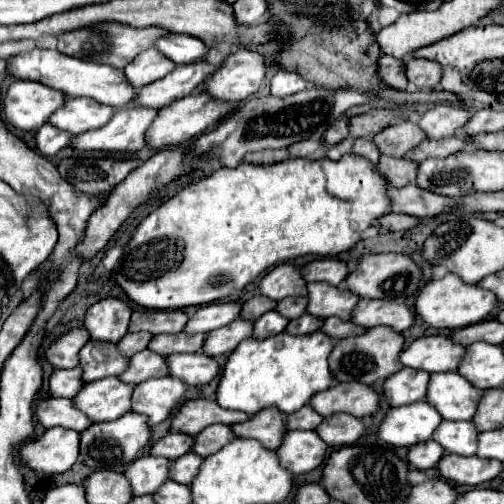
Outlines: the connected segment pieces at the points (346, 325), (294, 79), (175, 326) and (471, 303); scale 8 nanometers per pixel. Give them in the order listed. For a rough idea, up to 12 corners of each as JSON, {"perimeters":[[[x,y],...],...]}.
{"perimeters":[[[339,317],[325,319],[323,333],[335,341],[363,335],[367,329]],[[279,69],[271,79],[271,95],[287,97],[309,81],[301,73]],[[137,309],[129,331],[181,333],[183,309]],[[455,273],[429,281],[415,303],[425,323],[463,329],[499,305]]]}

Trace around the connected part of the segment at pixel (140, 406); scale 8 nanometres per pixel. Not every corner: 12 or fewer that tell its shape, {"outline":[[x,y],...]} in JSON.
{"outline":[[147,379],[133,391],[133,411],[149,425],[165,421],[185,399],[183,381]]}

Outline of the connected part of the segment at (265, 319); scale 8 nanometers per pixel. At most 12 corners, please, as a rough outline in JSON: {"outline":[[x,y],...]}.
{"outline":[[269,311],[255,321],[255,339],[283,333],[289,319]]}

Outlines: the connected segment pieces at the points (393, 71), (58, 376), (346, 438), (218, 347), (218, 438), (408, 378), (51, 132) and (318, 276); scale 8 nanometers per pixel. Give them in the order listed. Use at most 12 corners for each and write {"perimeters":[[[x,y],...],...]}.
{"perimeters":[[[379,57],[379,79],[405,91],[403,59]],[[55,369],[53,397],[75,397],[83,389],[81,369]],[[335,413],[315,431],[327,445],[357,443],[365,433],[359,417]],[[237,319],[211,331],[203,353],[231,353],[253,337],[253,321]],[[211,425],[195,437],[193,453],[209,457],[235,439],[229,425]],[[403,367],[385,381],[391,407],[421,401],[431,373]],[[53,125],[35,133],[37,151],[55,155],[71,143],[71,135]],[[315,259],[303,267],[305,281],[341,285],[347,263]]]}

